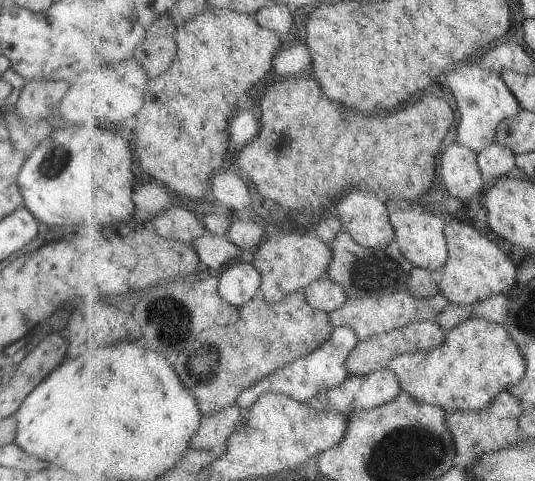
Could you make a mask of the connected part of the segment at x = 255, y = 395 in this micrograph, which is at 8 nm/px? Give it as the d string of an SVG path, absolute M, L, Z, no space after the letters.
M335 327L333 337L324 346L308 356L299 358L296 362L283 366L258 384L246 389L239 398L238 404L242 406L244 412L248 412L261 400L262 396L268 393L282 393L294 397L298 402L309 403L319 394L337 389L351 377L349 356L357 349L361 341L361 337L354 327Z

